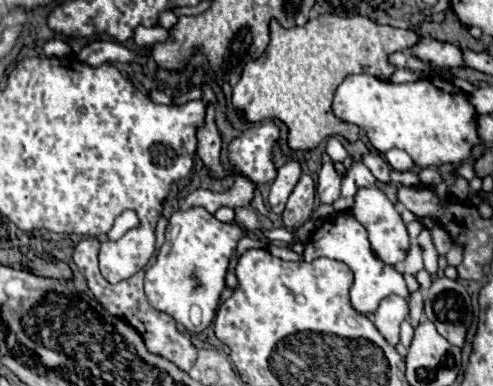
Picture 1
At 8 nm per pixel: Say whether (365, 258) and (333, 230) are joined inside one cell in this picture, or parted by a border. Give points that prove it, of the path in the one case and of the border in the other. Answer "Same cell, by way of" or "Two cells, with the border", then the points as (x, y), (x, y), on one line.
Same cell, by way of (349, 231)

